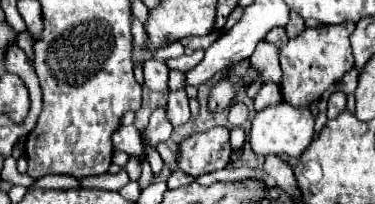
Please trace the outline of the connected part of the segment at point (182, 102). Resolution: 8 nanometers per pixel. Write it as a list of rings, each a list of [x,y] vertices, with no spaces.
[[[170,90],[166,112],[172,126],[186,124],[186,120],[190,118],[190,110],[188,110],[188,96],[184,90]]]

